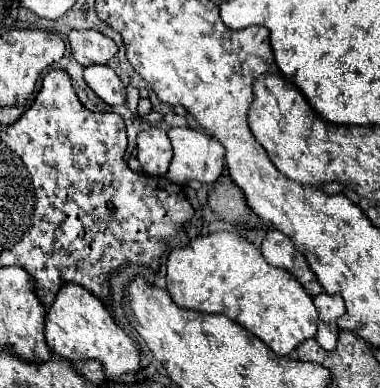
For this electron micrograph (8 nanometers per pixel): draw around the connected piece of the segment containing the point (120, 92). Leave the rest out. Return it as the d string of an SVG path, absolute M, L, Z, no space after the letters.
M91 65L85 69L87 85L107 103L121 105L125 103L125 85L109 65Z

